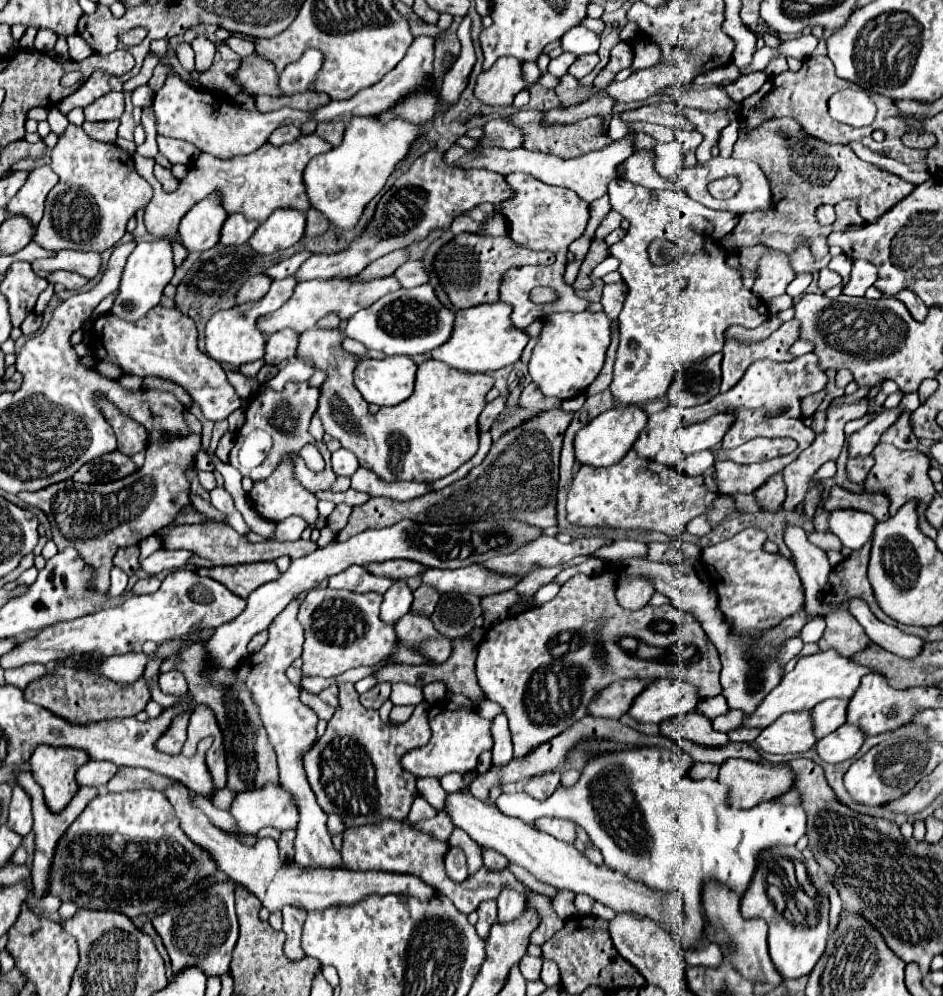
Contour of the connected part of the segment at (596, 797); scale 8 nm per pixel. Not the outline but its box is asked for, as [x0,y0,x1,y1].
[495,747,805,949]

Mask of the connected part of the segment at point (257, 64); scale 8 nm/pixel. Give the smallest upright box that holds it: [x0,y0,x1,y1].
[233,55,279,95]

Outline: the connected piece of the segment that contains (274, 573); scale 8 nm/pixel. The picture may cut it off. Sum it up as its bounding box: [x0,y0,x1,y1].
[197,561,281,599]

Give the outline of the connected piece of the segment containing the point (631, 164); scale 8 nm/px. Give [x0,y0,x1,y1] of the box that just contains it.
[623,151,681,191]

